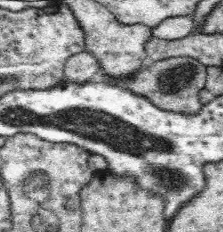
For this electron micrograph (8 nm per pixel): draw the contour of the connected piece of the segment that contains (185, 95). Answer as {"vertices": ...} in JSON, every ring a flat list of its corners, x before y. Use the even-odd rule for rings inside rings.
{"vertices":[[175,56,175,58,165,58,165,60,146,63,144,68,131,79,122,79,117,83,113,83,111,81,113,77,101,74,101,81,136,92,159,108,187,114,197,114,203,105,199,101,199,90,206,88,207,68,205,64,201,64,195,58]]}

